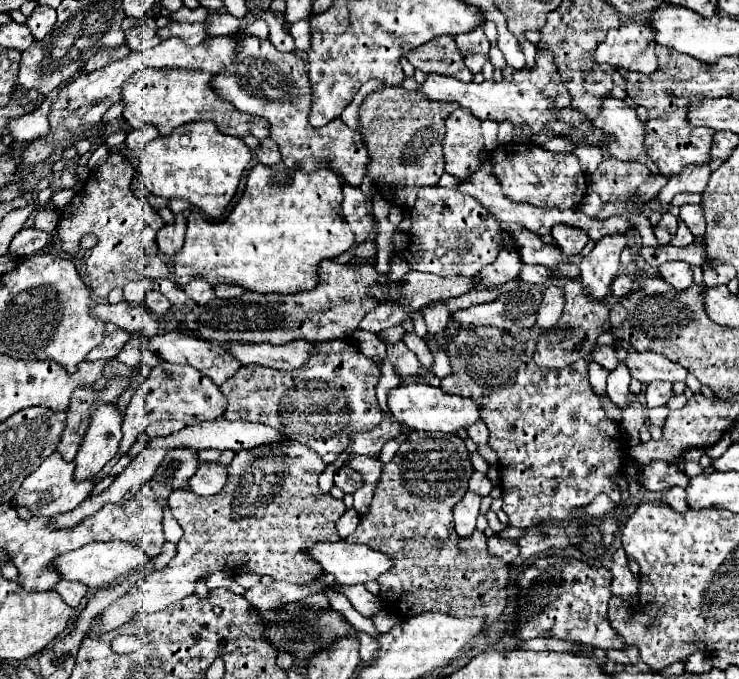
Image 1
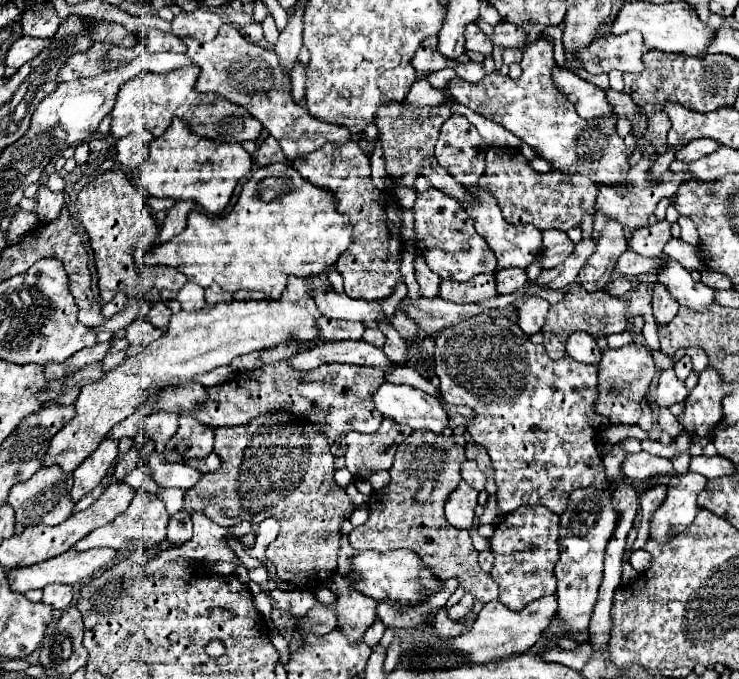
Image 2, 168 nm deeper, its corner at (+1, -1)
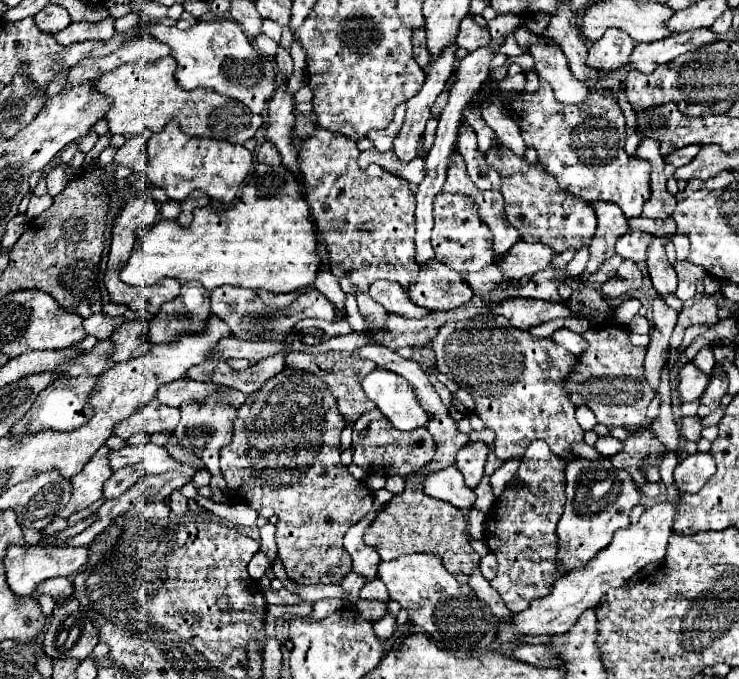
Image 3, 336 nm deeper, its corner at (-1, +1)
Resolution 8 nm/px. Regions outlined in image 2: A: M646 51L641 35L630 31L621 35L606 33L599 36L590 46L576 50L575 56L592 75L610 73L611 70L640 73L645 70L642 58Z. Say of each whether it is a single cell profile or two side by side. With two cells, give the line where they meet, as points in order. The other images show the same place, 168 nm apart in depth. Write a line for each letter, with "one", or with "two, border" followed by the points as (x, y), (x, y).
A: one

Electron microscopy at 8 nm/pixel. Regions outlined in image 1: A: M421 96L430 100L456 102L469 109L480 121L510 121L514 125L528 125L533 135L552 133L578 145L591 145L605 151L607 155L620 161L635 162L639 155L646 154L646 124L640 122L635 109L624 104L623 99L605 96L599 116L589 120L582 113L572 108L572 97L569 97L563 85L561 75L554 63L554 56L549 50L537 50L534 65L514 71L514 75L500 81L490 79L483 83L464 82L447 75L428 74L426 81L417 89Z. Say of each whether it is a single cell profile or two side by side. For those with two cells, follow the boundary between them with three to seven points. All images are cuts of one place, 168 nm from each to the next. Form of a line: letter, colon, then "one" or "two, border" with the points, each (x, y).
A: two, border (590, 120), (593, 125), (613, 138), (606, 146), (605, 151)

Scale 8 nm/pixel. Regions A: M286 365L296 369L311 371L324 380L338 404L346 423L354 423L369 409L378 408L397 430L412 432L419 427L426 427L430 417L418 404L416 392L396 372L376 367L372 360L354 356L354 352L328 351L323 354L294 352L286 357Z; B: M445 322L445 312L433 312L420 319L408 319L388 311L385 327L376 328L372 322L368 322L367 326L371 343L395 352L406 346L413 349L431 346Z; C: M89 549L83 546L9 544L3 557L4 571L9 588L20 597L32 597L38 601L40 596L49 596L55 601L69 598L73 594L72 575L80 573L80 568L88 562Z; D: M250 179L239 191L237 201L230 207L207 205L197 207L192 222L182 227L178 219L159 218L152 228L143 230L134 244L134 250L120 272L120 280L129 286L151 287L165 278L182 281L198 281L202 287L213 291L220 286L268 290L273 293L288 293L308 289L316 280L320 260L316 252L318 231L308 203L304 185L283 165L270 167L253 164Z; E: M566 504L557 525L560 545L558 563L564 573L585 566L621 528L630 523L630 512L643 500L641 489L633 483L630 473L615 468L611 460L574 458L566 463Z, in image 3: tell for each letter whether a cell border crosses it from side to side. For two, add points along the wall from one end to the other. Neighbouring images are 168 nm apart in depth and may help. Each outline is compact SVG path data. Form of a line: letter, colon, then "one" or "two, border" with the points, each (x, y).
A: two, border (375, 366), (360, 382), (360, 386), (376, 407)
B: one
C: two, border (70, 578), (66, 576), (49, 577), (36, 586), (31, 594), (32, 596)
D: one
E: one

